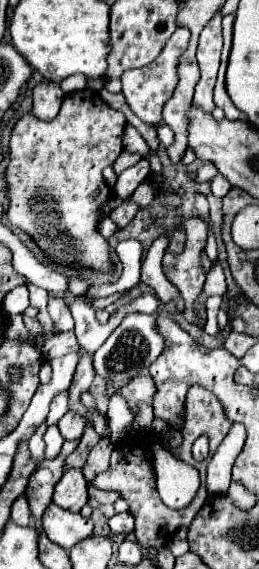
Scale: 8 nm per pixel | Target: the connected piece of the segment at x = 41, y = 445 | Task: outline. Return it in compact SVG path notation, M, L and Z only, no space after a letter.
M43 423L35 433L33 433L33 437L29 439L29 453L31 453L31 459L35 461L35 463L39 463L39 461L43 461L45 459L45 441L43 441L43 433L47 431L47 425Z

